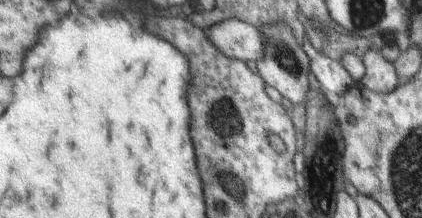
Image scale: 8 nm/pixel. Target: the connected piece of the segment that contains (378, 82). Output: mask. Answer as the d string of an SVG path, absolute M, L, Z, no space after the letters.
M366 48L361 57L365 73L359 83L374 92L389 93L399 84L393 63L389 62L380 52Z

